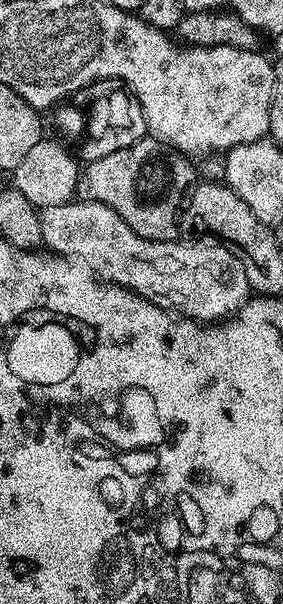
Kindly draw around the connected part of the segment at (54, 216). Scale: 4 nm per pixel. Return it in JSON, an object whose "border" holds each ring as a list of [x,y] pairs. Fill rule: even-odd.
{"border":[[[72,200],[62,202],[59,206],[45,206],[39,210],[39,220],[43,246],[48,251],[62,254],[76,263],[84,262],[96,279],[114,282],[115,285],[132,290],[145,300],[157,304],[163,310],[170,310],[200,324],[215,324],[232,317],[252,293],[241,260],[237,260],[237,256],[233,256],[233,252],[229,252],[224,246],[206,246],[203,243],[206,241],[203,240],[158,242],[145,236],[137,236],[137,232],[133,232],[133,228],[129,228],[129,224],[125,224],[125,220],[105,204]]]}

